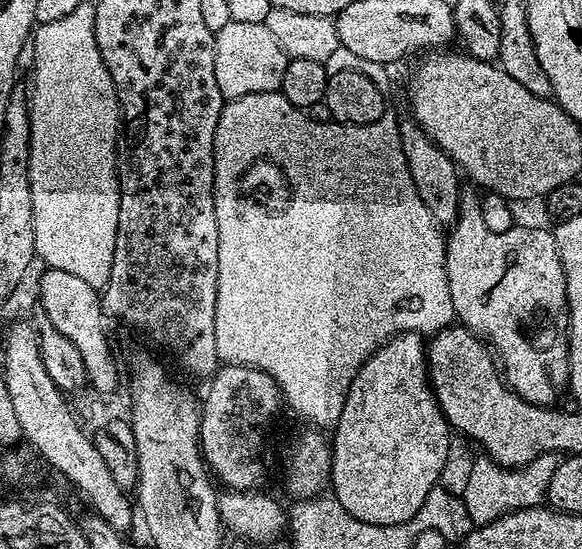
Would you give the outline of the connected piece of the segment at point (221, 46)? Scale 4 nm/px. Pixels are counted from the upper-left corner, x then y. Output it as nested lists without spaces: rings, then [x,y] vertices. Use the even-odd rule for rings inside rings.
[[[231,21],[214,34],[214,79],[218,79],[218,91],[225,99],[277,92],[289,60],[265,23]]]

